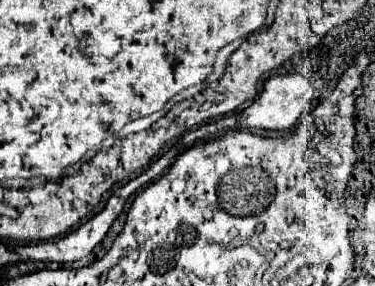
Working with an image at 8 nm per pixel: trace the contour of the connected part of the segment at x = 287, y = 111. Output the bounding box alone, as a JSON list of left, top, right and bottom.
[239,75,313,131]

